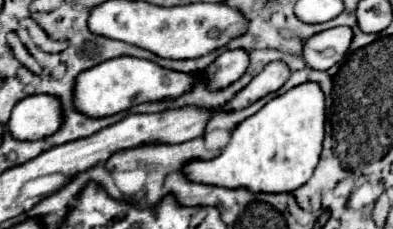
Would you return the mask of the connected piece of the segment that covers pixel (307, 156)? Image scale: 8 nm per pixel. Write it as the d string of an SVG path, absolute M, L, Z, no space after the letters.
M305 82L271 98L257 114L243 120L217 158L187 162L185 178L197 184L245 186L251 192L293 192L311 178L319 162L323 128L325 96L315 82Z

